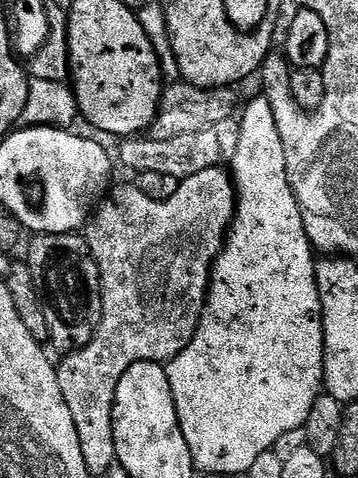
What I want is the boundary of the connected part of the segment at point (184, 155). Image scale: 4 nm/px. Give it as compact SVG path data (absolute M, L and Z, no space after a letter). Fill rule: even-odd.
M231 119L219 122L216 126L207 127L206 130L195 131L194 134L185 134L166 141L154 141L149 138L128 138L121 143L124 145L120 148L120 160L126 167L133 168L133 173L139 174L149 171L151 173L170 174L184 182L194 174L202 174L202 170L224 168L231 165L233 158L239 152L240 131L239 123L235 119Z

